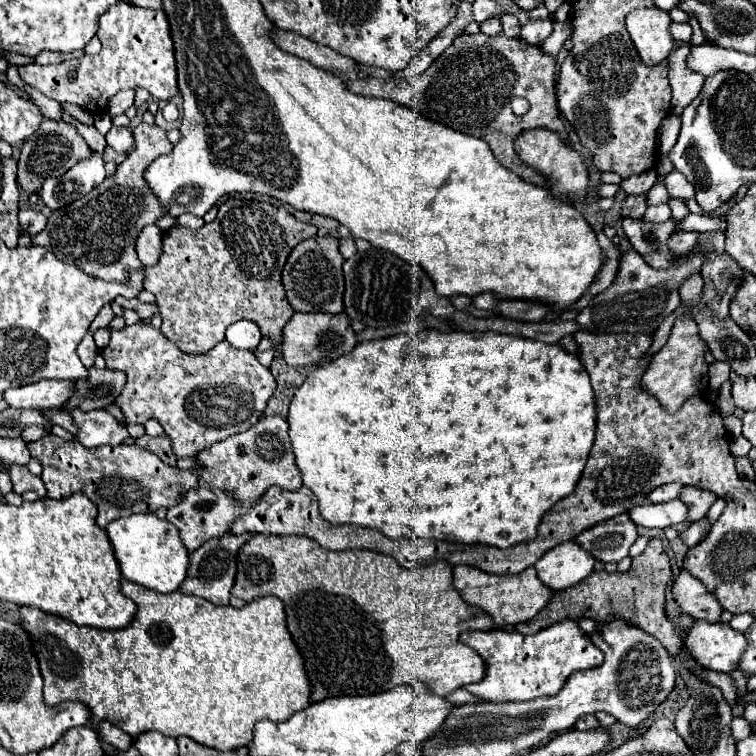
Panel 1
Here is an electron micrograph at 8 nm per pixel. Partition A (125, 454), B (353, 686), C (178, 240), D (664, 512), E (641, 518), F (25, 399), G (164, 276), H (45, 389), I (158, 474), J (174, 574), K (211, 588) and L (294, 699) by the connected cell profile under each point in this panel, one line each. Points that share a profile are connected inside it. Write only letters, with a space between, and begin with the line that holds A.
A I
B
C G
D E
F H
J
K
L

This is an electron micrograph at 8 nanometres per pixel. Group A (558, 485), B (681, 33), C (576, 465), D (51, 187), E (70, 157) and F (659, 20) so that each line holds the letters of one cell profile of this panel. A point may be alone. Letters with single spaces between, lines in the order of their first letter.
A C
B
D
E
F

